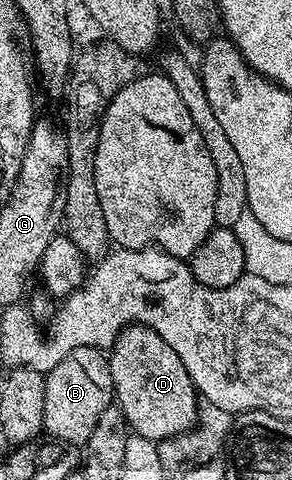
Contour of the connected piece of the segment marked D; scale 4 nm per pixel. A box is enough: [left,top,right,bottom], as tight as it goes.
[108,324,198,443]

